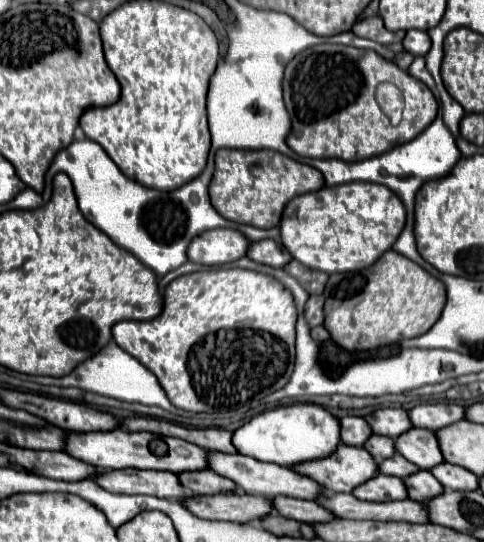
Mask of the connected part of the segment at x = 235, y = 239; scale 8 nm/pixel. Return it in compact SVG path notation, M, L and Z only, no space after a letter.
M215 228L207 230L193 238L189 244L187 256L191 262L205 266L221 266L227 262L235 262L243 258L249 248L249 240L245 234L233 228Z

